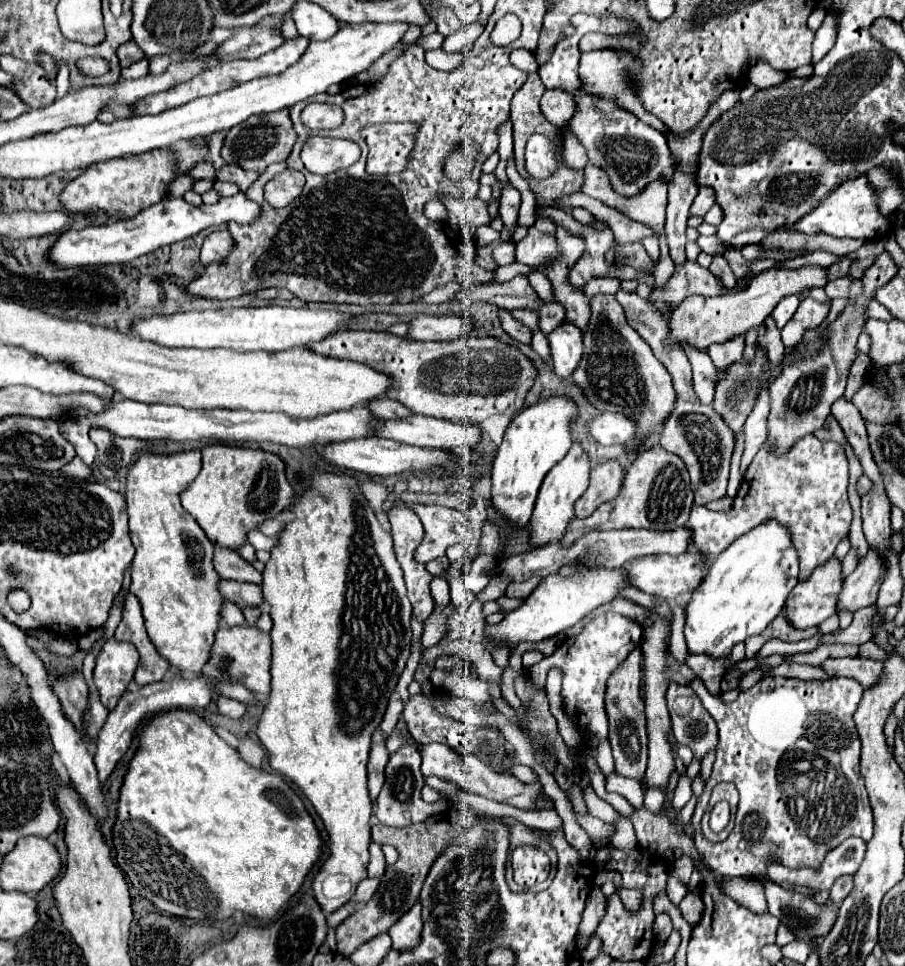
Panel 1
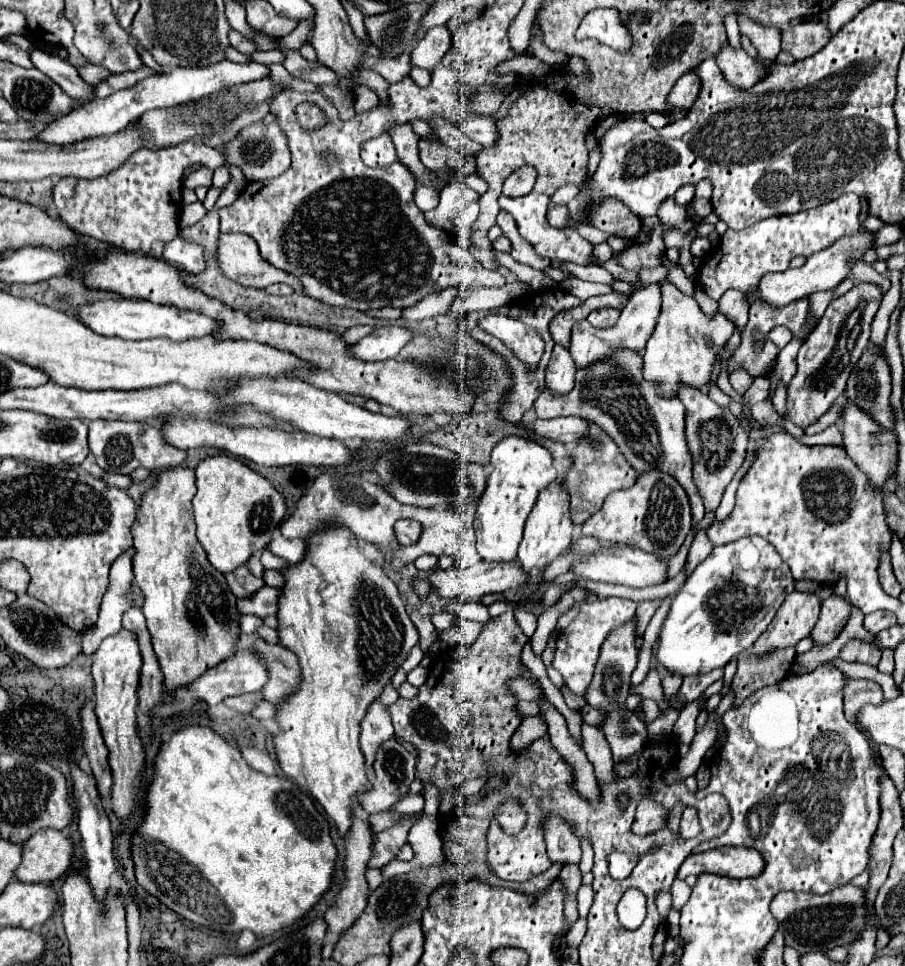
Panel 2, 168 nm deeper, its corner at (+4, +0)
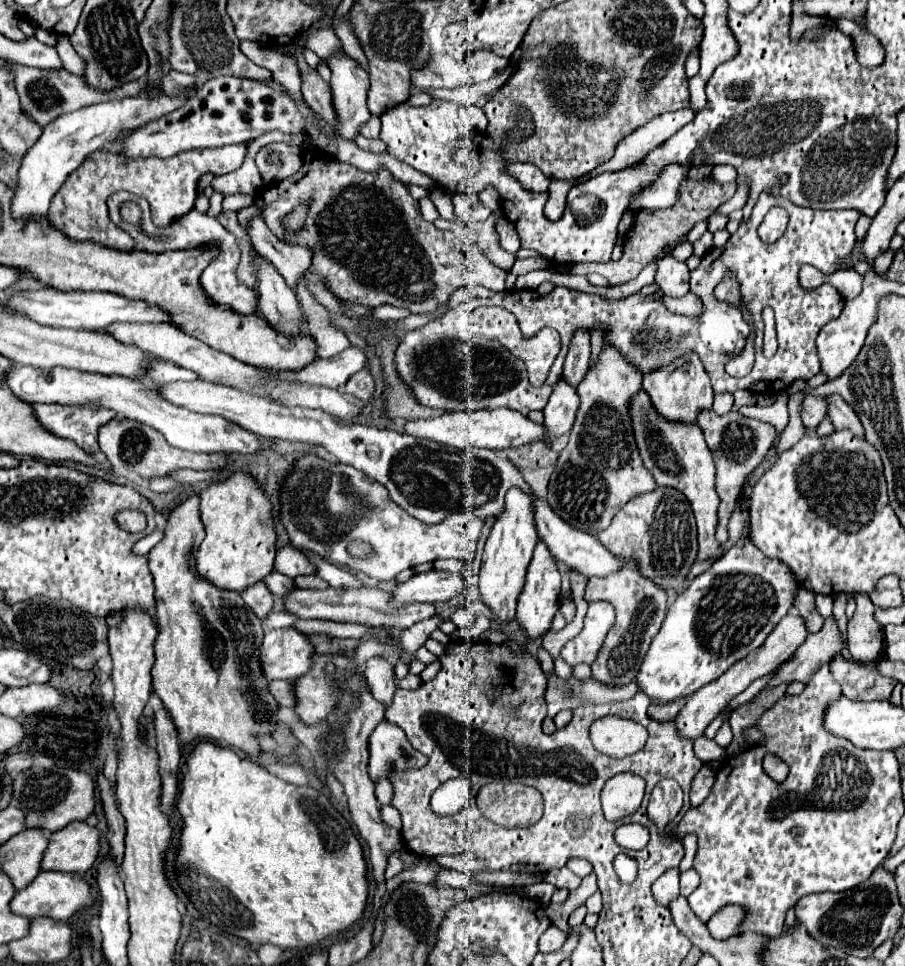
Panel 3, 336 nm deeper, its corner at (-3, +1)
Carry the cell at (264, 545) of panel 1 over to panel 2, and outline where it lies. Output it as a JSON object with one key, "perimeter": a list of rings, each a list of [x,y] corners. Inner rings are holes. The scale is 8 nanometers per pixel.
{"perimeter":[[[279,533],[271,539],[271,543],[265,547],[267,551],[271,551],[277,557],[283,557],[285,561],[289,561],[291,565],[303,559],[305,553],[305,541],[303,539],[285,539]]]}

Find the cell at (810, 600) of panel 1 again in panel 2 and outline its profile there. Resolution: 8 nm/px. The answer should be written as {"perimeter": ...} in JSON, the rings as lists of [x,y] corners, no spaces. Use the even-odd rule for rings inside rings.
{"perimeter":[[[789,593],[783,605],[777,609],[775,621],[771,621],[771,629],[767,629],[767,633],[763,633],[763,637],[759,637],[759,641],[755,641],[749,651],[755,655],[763,655],[771,649],[799,643],[815,627],[819,609],[821,599],[815,593]]]}

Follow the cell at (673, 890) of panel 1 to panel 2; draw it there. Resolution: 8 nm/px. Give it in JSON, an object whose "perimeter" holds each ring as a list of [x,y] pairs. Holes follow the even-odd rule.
{"perimeter":[[[719,847],[705,853],[693,853],[683,861],[677,879],[711,871],[725,877],[757,877],[765,867],[759,851],[747,847]]]}

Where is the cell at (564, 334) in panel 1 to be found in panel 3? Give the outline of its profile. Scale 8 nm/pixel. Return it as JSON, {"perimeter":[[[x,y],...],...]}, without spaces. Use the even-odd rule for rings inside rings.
{"perimeter":[[[558,382],[554,386],[554,392],[552,392],[546,408],[542,410],[544,412],[544,428],[546,428],[546,436],[544,436],[546,446],[552,446],[552,442],[556,438],[570,432],[570,428],[574,424],[576,408],[578,408],[576,390],[570,388],[570,384]]]}

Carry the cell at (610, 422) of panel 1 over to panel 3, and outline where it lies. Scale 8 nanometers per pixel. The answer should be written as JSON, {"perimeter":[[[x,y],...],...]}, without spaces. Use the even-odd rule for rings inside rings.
{"perimeter":[[[496,408],[496,410],[474,410],[474,412],[444,412],[438,418],[426,420],[406,420],[402,430],[416,438],[426,438],[432,442],[440,442],[454,448],[490,448],[490,450],[504,450],[522,444],[530,444],[534,440],[544,440],[544,426],[534,424],[520,412],[510,408]]]}

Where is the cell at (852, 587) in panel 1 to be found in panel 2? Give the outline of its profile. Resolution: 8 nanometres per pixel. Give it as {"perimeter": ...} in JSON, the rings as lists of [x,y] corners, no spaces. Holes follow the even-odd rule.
{"perimeter":[[[839,595],[827,597],[821,605],[819,621],[811,631],[811,637],[815,639],[815,643],[819,645],[835,639],[835,635],[845,627],[847,619],[851,617],[851,609],[853,605],[849,603],[847,597],[839,597]]]}

